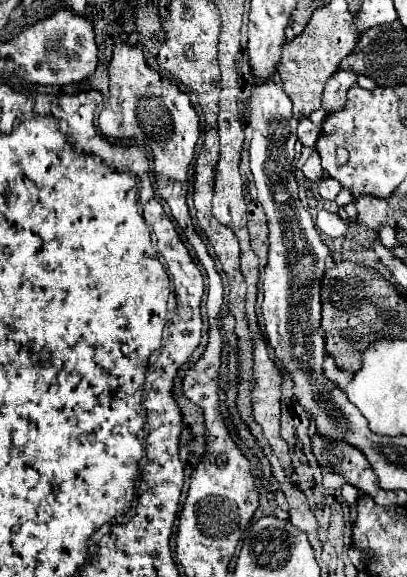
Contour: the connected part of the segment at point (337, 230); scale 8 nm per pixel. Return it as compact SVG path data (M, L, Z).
M324 209L318 211L316 227L318 227L320 233L324 233L324 235L328 235L328 237L340 237L340 235L344 235L344 231L346 231L344 221L342 221L338 215L328 213L328 211L324 211Z

